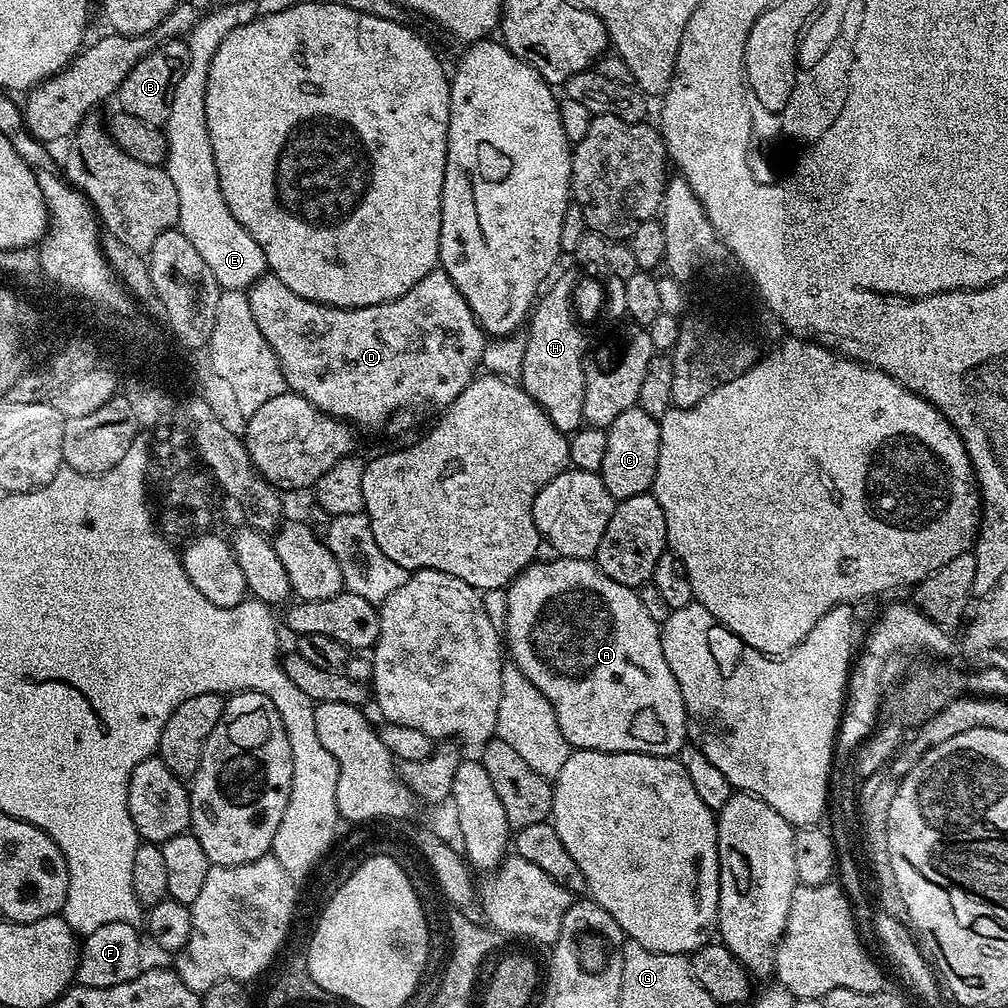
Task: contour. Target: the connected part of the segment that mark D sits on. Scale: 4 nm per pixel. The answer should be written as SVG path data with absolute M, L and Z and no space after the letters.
M442 270L426 274L422 282L410 286L410 290L396 300L361 308L336 308L332 304L307 300L294 294L282 278L271 274L256 279L246 293L258 329L280 363L287 391L306 398L306 402L327 416L334 416L357 429L380 432L395 416L404 420L427 408L443 410L466 390L481 367L486 333L460 297L454 282L450 282Z

